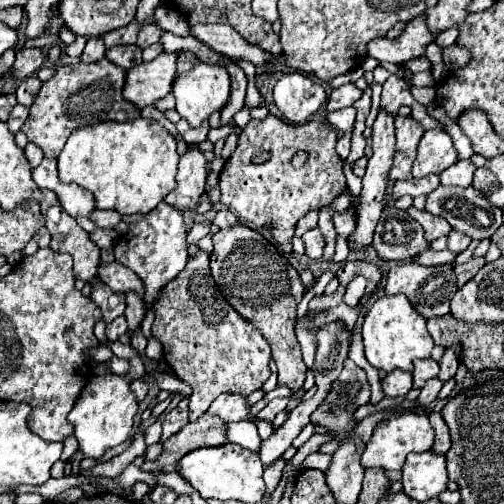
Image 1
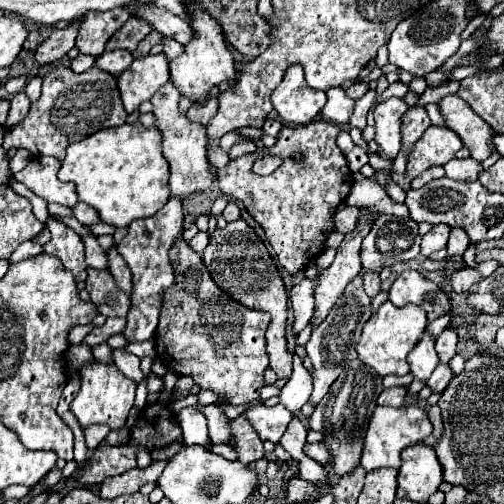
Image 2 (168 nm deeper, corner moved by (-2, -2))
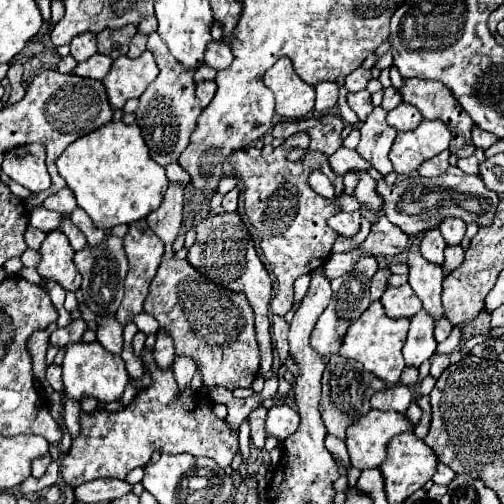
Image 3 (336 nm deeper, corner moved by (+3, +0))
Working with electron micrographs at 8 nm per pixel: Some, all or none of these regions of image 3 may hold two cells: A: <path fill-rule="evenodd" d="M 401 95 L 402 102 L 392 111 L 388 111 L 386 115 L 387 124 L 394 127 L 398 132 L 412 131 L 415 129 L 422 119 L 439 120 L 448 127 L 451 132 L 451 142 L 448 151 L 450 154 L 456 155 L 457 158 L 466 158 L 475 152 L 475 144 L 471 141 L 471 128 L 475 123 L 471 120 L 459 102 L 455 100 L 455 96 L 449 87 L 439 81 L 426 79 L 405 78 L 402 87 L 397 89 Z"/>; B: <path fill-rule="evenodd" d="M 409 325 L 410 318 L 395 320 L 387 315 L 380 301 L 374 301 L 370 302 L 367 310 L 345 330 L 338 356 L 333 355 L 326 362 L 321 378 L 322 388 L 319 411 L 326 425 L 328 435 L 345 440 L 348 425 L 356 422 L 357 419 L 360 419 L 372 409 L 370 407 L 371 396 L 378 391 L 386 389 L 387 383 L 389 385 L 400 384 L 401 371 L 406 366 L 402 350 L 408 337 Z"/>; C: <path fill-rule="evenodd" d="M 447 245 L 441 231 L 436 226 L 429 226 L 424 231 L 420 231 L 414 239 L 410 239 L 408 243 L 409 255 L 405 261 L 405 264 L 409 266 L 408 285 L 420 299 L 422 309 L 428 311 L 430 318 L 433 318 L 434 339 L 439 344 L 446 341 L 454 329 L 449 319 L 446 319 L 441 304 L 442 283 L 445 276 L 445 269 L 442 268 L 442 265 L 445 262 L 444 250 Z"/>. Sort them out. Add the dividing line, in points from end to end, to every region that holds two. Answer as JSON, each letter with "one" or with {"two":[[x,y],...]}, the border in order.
{"A":{"two":[[401,102],[408,102],[414,106],[423,117]]},"B":{"two":[[338,356],[356,360],[366,370],[369,370],[386,383]]},"C":{"two":[[436,228],[430,229],[424,235],[419,244],[419,252],[429,262],[441,266]]}}

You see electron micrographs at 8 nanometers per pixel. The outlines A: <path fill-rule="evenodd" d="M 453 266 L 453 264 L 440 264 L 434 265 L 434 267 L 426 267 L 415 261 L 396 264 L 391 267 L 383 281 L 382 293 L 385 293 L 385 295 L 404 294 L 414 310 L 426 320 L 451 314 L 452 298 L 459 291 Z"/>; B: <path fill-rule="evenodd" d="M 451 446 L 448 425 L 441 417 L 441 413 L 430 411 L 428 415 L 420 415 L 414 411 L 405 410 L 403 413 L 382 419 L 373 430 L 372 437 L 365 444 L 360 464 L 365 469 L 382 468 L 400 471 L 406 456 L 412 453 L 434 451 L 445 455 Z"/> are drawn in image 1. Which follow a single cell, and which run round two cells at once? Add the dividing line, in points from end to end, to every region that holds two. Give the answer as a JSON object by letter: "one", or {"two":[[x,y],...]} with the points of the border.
{"A":"one","B":{"two":[[427,415],[434,431],[431,449]]}}

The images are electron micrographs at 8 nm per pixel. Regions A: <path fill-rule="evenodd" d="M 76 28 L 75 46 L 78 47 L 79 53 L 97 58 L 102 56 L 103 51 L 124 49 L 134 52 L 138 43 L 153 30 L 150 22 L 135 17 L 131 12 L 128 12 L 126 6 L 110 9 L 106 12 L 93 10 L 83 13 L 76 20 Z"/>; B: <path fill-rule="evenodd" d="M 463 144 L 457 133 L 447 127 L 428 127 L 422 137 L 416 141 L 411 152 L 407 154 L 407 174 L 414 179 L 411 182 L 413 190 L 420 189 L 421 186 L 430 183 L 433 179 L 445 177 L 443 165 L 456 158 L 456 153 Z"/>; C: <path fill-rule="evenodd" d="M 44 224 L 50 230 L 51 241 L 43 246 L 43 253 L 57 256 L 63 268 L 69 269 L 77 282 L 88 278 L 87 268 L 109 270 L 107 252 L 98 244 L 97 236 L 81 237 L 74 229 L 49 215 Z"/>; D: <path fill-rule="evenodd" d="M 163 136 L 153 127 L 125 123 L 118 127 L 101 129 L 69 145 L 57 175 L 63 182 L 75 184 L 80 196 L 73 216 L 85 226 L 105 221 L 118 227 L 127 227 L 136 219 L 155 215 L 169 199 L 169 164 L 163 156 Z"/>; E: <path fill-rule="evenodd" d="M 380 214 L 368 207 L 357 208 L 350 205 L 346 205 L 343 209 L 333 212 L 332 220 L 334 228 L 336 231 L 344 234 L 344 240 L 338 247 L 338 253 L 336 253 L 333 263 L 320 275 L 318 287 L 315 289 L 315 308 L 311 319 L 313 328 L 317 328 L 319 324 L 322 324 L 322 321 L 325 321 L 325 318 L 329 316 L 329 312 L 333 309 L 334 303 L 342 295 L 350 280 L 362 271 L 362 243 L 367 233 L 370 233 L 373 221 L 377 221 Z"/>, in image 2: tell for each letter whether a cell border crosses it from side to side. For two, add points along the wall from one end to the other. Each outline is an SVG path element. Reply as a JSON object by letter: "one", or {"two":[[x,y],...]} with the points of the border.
{"A":{"two":[[131,14],[129,19],[105,43],[105,50]]},"B":{"two":[[442,166],[437,165],[427,168],[413,178]]},"C":{"two":[[83,237],[84,260],[87,267]]},"D":{"two":[[80,201],[82,200],[89,204],[101,219]]},"E":{"two":[[359,208],[355,226],[344,234]]}}

